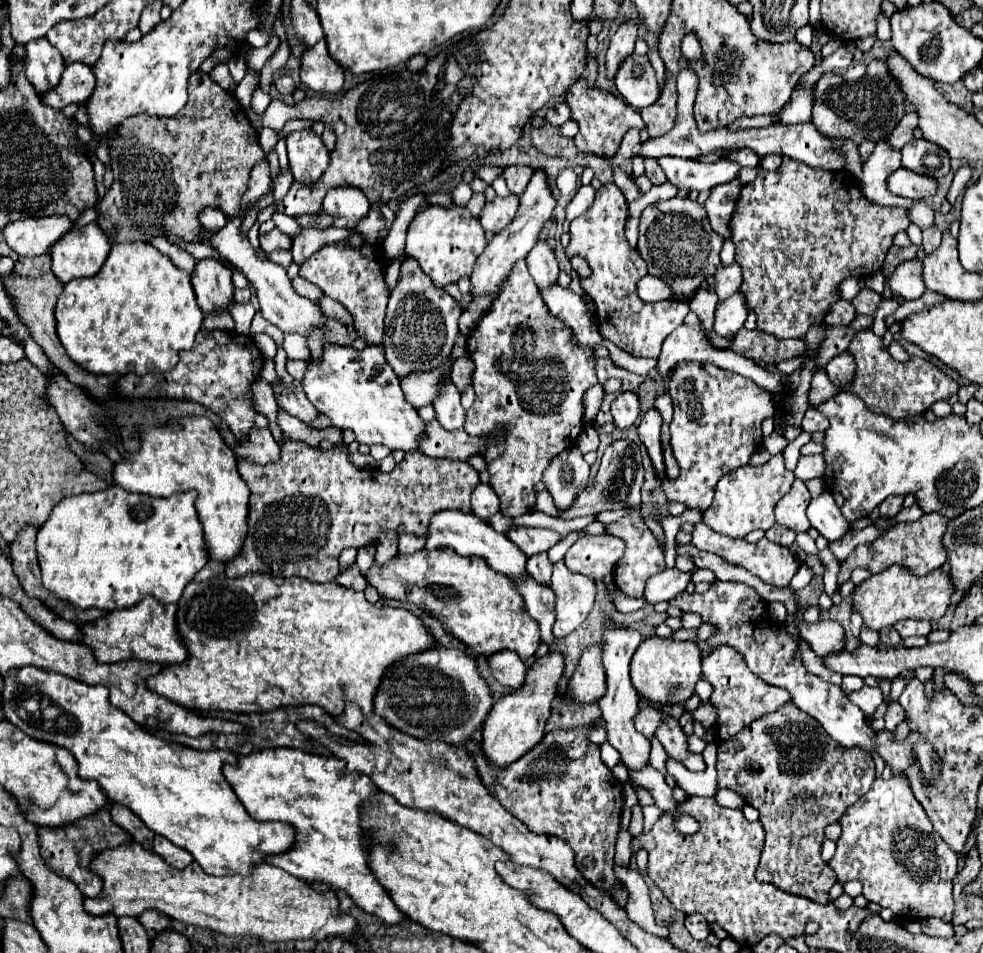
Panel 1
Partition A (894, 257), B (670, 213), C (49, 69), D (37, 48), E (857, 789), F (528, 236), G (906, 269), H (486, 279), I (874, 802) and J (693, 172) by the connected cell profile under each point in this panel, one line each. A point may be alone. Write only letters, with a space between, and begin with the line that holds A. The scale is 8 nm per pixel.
A
B
C D
E
F H
G
I
J

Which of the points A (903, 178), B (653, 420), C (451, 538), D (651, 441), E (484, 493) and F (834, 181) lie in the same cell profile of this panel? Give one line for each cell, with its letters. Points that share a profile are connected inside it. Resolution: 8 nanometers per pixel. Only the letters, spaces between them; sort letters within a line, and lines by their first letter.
A
B D
C
E
F

